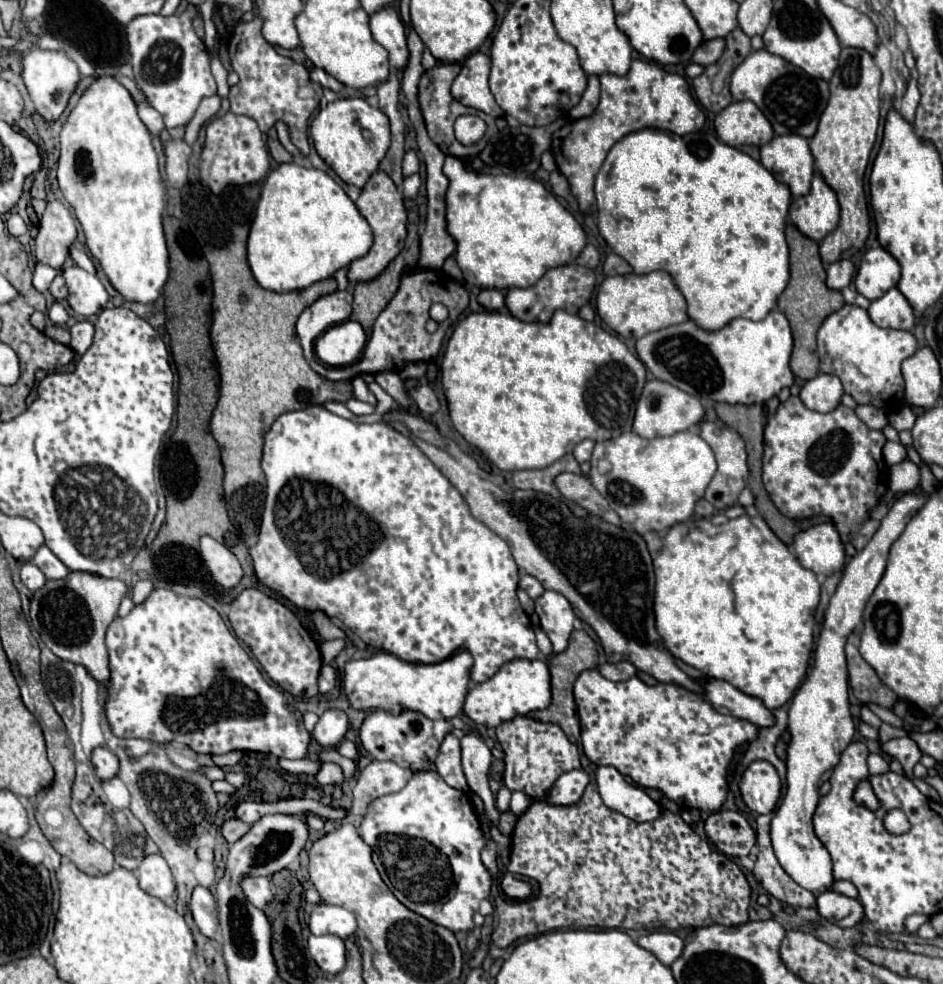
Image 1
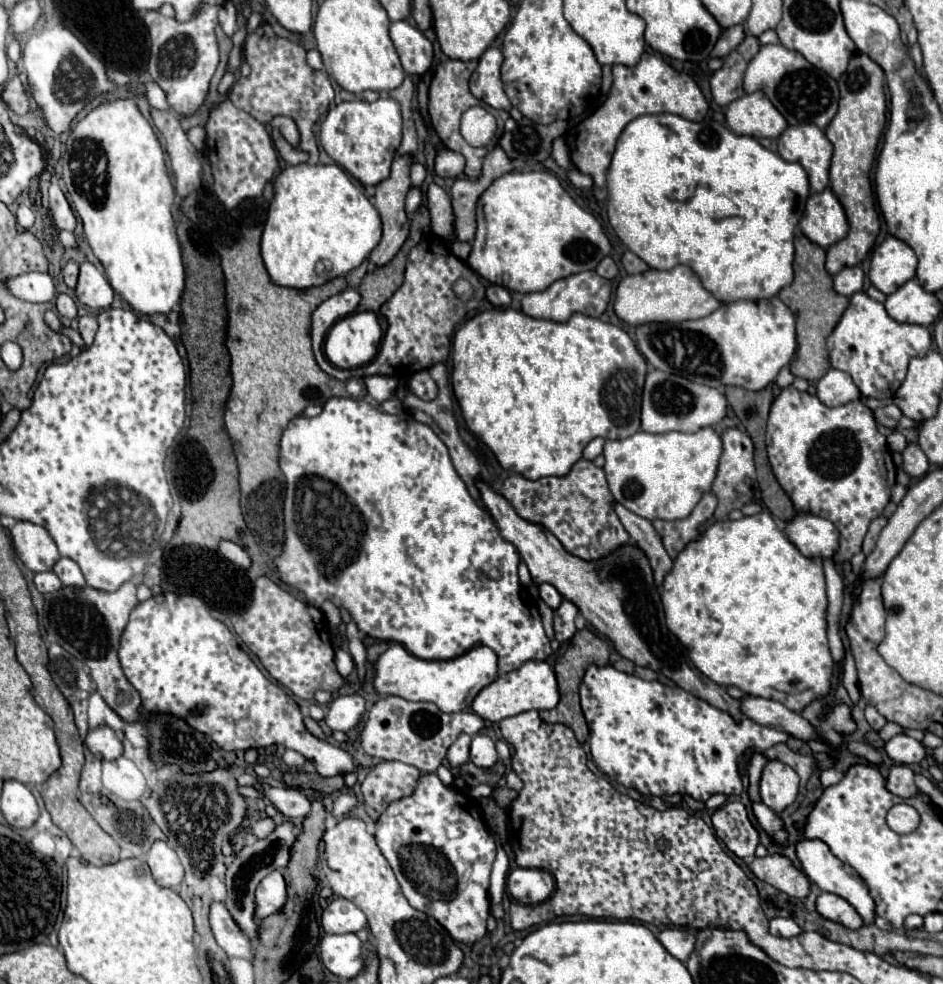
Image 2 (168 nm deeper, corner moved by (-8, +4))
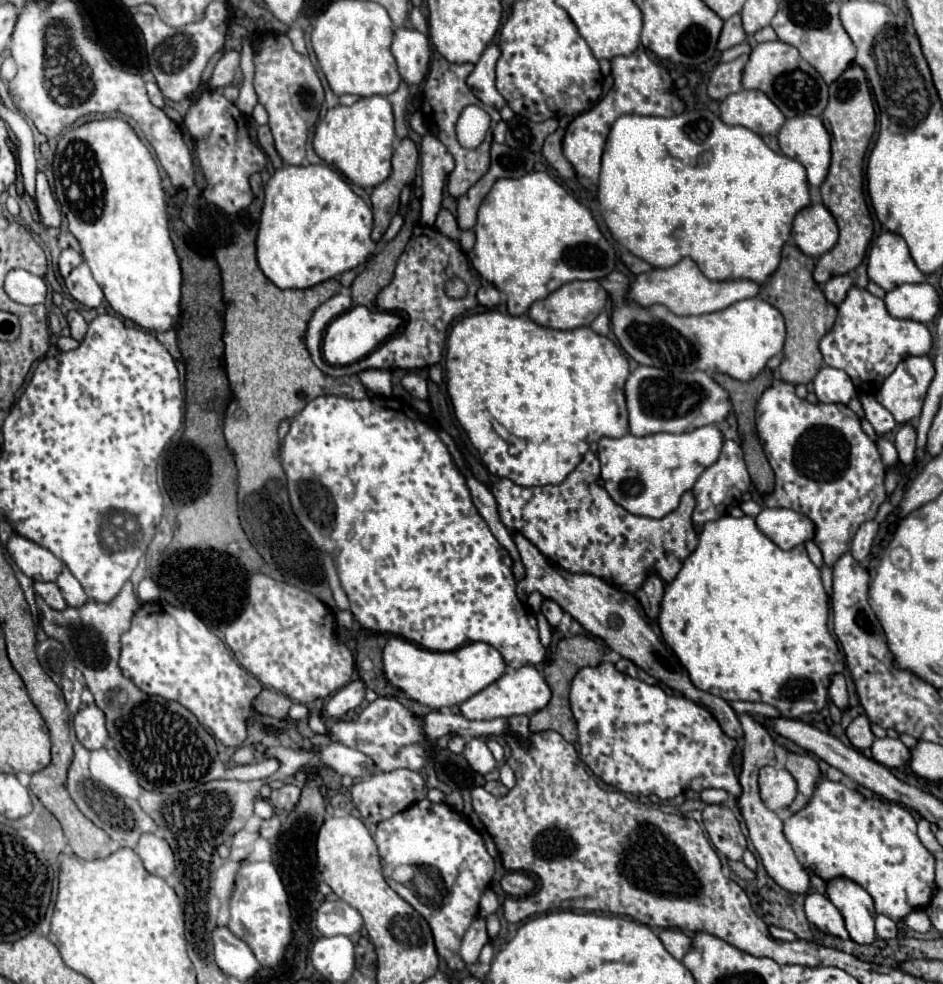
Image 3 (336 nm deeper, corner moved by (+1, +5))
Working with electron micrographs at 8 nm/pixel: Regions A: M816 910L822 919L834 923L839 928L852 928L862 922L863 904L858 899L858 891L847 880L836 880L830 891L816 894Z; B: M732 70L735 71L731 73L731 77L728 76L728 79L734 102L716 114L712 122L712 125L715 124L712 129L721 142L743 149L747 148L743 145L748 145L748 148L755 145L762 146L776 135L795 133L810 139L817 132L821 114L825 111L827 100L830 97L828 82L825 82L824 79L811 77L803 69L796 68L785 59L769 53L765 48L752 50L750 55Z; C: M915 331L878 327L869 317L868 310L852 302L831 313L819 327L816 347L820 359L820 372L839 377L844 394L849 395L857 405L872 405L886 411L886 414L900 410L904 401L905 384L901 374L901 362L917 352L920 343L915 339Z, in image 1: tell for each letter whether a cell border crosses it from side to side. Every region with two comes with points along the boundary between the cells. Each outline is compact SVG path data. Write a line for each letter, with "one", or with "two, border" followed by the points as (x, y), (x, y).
A: two, border (833, 890), (845, 894), (857, 899)
B: two, border (734, 101), (750, 100), (764, 114), (776, 134)
C: one

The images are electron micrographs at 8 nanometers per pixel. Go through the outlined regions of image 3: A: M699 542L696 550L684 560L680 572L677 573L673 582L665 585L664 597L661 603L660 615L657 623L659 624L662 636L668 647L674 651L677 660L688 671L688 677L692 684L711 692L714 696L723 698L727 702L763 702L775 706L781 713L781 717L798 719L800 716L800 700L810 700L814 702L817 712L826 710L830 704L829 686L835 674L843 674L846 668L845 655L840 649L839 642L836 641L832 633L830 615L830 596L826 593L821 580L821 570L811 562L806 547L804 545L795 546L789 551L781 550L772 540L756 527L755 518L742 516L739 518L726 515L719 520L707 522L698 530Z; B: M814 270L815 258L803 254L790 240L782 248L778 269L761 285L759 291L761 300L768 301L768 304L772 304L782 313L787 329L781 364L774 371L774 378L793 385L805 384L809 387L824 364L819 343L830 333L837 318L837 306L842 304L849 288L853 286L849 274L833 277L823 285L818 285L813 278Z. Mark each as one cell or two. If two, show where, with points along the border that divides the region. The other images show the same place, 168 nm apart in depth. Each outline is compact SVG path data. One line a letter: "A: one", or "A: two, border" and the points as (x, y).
A: one
B: two, border (821, 285), (820, 288), (823, 295), (836, 307)

